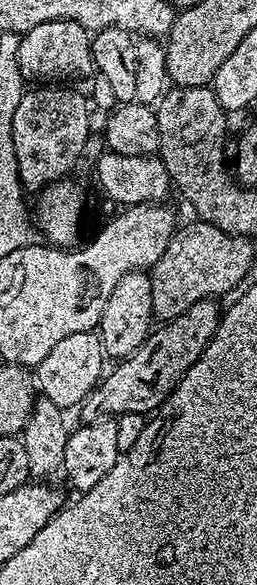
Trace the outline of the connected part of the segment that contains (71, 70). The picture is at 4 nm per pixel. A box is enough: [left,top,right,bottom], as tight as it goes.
[17,21,94,83]

